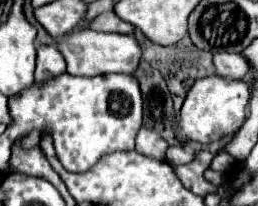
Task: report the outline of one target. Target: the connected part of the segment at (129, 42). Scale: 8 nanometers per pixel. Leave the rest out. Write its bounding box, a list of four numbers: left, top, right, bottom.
[57,30,141,76]

